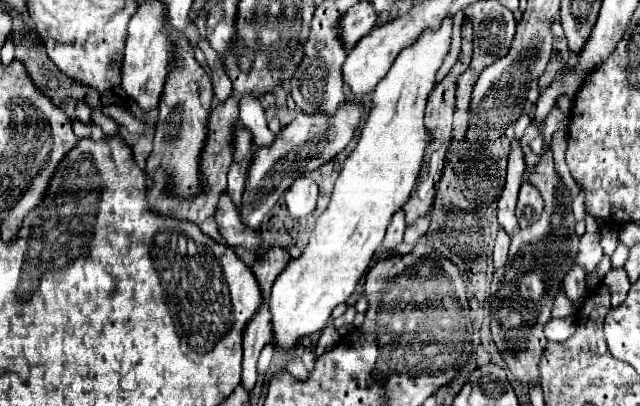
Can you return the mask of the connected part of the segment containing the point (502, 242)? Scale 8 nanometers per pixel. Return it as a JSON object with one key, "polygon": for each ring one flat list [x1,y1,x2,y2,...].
{"polygon":[[501,228,499,234,497,234,497,240,495,240,495,254,493,254,493,260,495,260,495,268,501,268,509,262,509,234]]}

